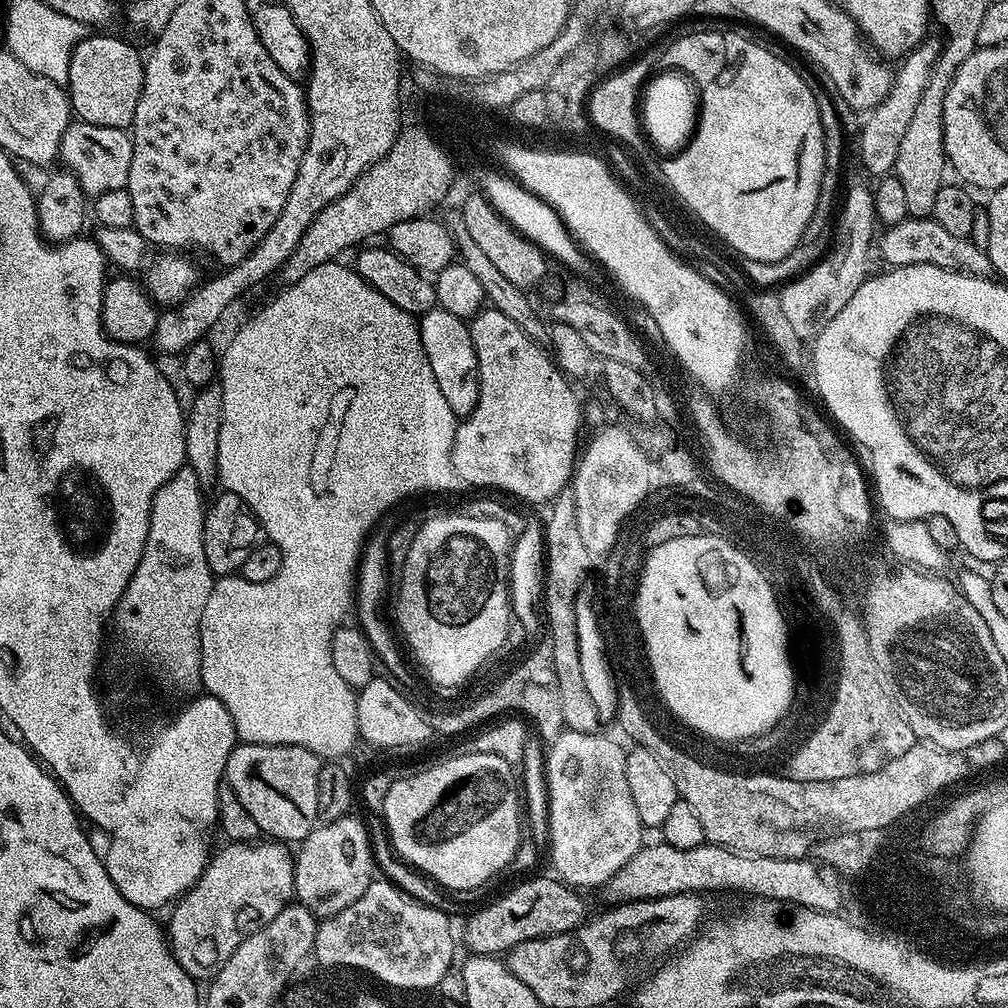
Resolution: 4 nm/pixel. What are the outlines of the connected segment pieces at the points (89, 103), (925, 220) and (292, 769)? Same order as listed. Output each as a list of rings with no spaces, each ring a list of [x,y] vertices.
[[[85,35],[74,46],[70,58],[66,91],[68,102],[77,121],[131,129],[134,110],[138,110],[138,98],[142,94],[145,57],[132,44],[116,36]]]
[[[913,216],[885,227],[883,232],[878,240],[878,252],[880,248],[880,256],[885,260],[885,265],[901,268],[919,264],[932,270],[963,272],[966,276],[993,275],[994,269],[987,251],[974,246],[974,242],[969,238],[957,238],[954,234],[949,234],[945,228],[938,226],[936,220],[927,216]]]
[[[237,743],[228,756],[224,767],[224,780],[234,790],[238,802],[246,806],[246,814],[258,822],[261,833],[276,842],[299,842],[317,827],[318,814],[318,774],[322,767],[321,757],[310,750],[293,744],[245,744]]]

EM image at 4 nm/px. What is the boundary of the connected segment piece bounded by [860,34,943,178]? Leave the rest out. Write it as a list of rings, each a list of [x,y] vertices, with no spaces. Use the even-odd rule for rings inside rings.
[[[927,35],[915,49],[903,57],[902,67],[897,67],[893,75],[887,98],[865,117],[866,122],[860,134],[860,160],[870,173],[876,175],[876,178],[883,177],[895,169],[899,143],[906,134],[907,124],[915,113],[915,107],[918,106],[923,91],[926,90],[932,68],[940,57],[943,41],[938,36],[936,38],[932,35]]]

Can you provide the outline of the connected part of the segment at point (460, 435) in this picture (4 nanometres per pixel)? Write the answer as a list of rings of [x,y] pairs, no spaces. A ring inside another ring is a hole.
[[[488,306],[480,313],[472,317],[470,321],[472,330],[472,341],[474,350],[478,354],[478,402],[469,416],[463,417],[456,425],[456,437],[452,447],[452,461],[456,477],[465,485],[473,484],[476,488],[501,488],[504,492],[509,492],[512,496],[517,496],[520,500],[529,500],[532,504],[540,504],[555,500],[556,495],[565,491],[569,487],[570,481],[574,475],[574,469],[578,463],[578,448],[576,452],[576,443],[580,440],[580,428],[582,429],[582,404],[576,401],[576,396],[572,393],[569,381],[563,372],[556,367],[553,357],[541,345],[537,344],[517,322],[512,322],[506,318],[505,314],[500,313],[496,308]]]

